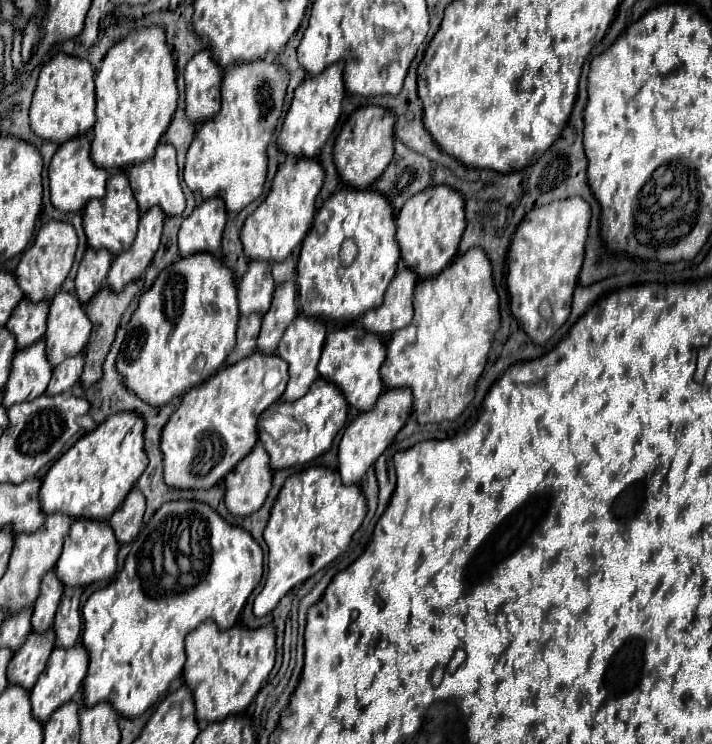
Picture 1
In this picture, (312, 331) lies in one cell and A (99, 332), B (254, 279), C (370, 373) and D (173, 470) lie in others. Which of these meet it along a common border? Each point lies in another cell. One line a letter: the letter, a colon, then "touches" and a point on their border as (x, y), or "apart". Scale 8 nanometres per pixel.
A: apart
B: apart
C: touches (320, 357)
D: touches (287, 374)

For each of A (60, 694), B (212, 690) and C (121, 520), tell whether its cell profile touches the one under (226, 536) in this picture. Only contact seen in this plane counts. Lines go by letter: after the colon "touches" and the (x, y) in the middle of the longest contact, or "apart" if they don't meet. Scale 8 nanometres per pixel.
A: touches (88, 662)
B: touches (195, 629)
C: touches (138, 533)

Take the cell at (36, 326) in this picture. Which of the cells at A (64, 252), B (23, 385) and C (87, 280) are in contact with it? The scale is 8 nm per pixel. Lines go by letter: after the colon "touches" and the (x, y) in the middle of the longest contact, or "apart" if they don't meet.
A: touches (35, 301)
B: touches (29, 345)
C: apart

